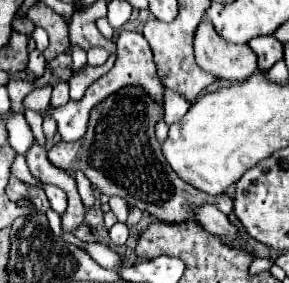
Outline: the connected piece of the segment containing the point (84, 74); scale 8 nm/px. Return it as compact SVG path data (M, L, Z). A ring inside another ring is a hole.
M111 54L108 61L102 65L102 67L90 67L90 65L84 65L82 69L74 71L72 77L70 77L70 97L72 99L78 99L80 95L84 95L84 91L88 89L88 85L96 79L100 79L102 75L106 75L108 71L114 66L116 55Z

